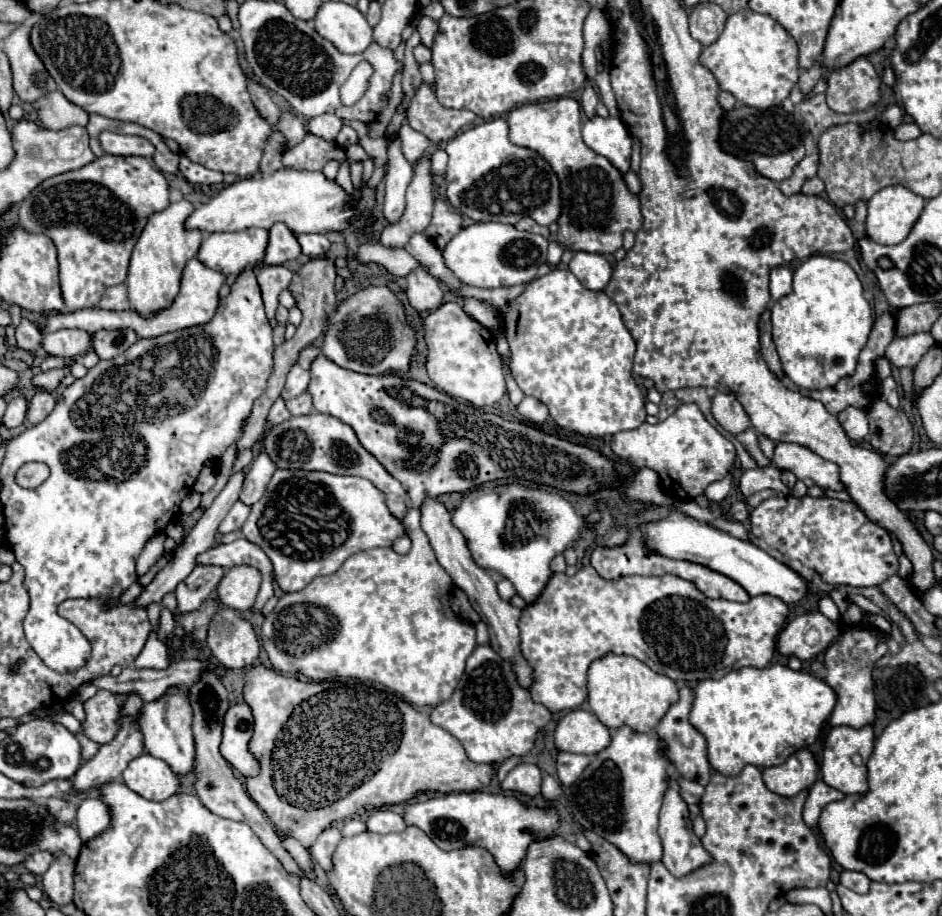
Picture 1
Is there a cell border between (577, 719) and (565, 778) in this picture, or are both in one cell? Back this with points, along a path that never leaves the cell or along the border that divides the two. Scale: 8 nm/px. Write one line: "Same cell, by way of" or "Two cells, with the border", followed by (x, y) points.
Two cells, with the border (557, 752), (564, 751), (574, 754), (583, 754), (591, 758)

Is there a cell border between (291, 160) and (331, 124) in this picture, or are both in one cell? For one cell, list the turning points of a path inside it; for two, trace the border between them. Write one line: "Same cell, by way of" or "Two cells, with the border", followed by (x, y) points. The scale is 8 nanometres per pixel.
Two cells, with the border (309, 133), (315, 134), (316, 136), (319, 136), (320, 138), (323, 138), (327, 141), (335, 140)

